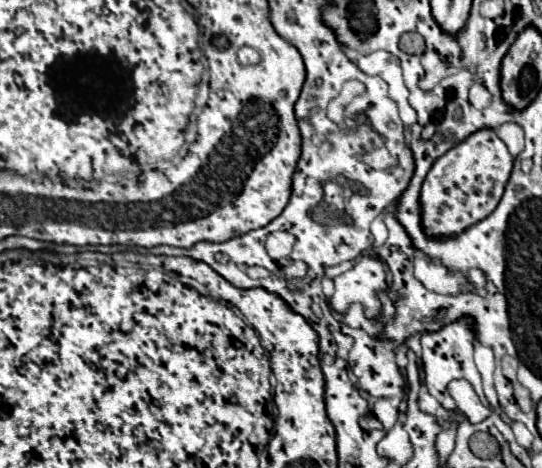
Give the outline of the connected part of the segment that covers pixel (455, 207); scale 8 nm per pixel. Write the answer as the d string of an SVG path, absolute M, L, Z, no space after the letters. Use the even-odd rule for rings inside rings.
M477 130L465 142L453 146L437 158L421 188L425 232L429 236L453 236L489 216L503 196L511 170L513 156L495 130Z

